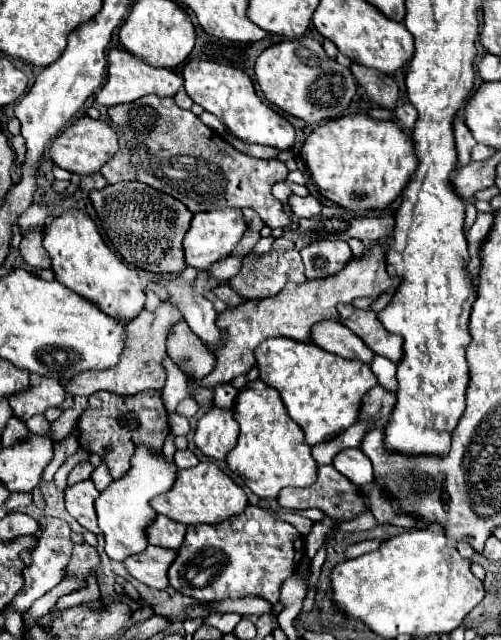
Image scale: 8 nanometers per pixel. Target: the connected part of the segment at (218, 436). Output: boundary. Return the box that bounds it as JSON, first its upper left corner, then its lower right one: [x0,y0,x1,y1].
[195,406,239,460]

